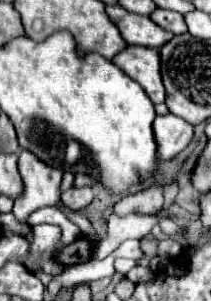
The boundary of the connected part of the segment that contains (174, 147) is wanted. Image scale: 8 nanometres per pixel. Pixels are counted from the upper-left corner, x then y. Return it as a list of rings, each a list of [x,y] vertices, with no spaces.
[[[174,114],[156,116],[152,128],[154,128],[154,140],[158,144],[160,160],[174,158],[192,140],[192,126]]]

